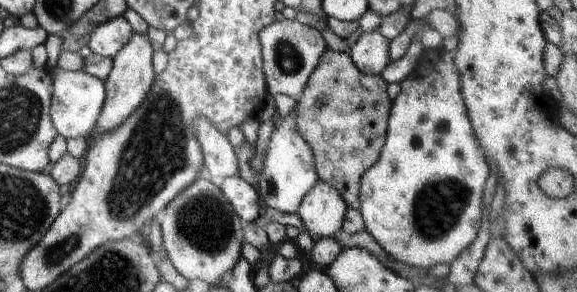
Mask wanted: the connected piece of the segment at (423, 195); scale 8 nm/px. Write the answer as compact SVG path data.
M441 45L423 51L414 71L400 82L400 93L394 98L390 108L386 141L381 149L379 160L365 171L360 180L360 207L358 211L362 216L366 231L373 236L377 244L383 248L391 259L403 262L407 266L417 266L417 268L427 268L429 270L441 263L452 263L461 254L461 251L465 250L475 240L479 227L486 221L486 212L484 206L482 206L482 199L483 187L487 182L487 178L489 178L490 168L477 139L474 137L474 128L463 102L458 70L453 61L454 57L454 52L446 51Z

